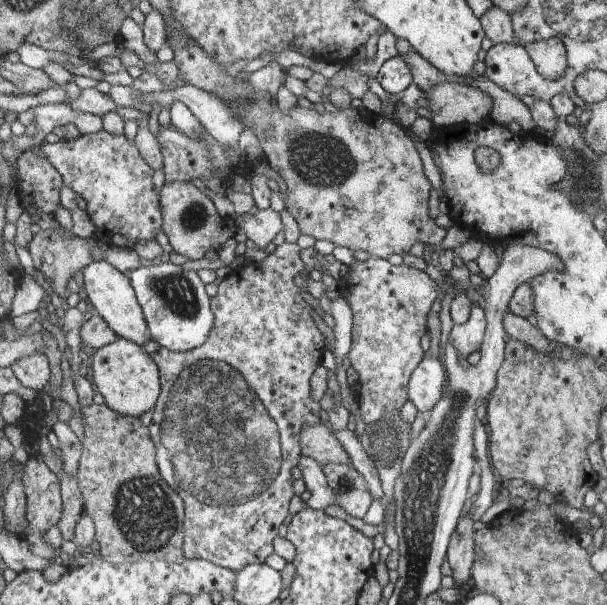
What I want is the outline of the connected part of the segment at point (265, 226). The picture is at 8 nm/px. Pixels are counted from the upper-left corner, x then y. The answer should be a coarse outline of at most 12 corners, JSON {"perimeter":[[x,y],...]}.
{"perimeter":[[254,209],[240,228],[257,248],[283,230],[273,209]]}

